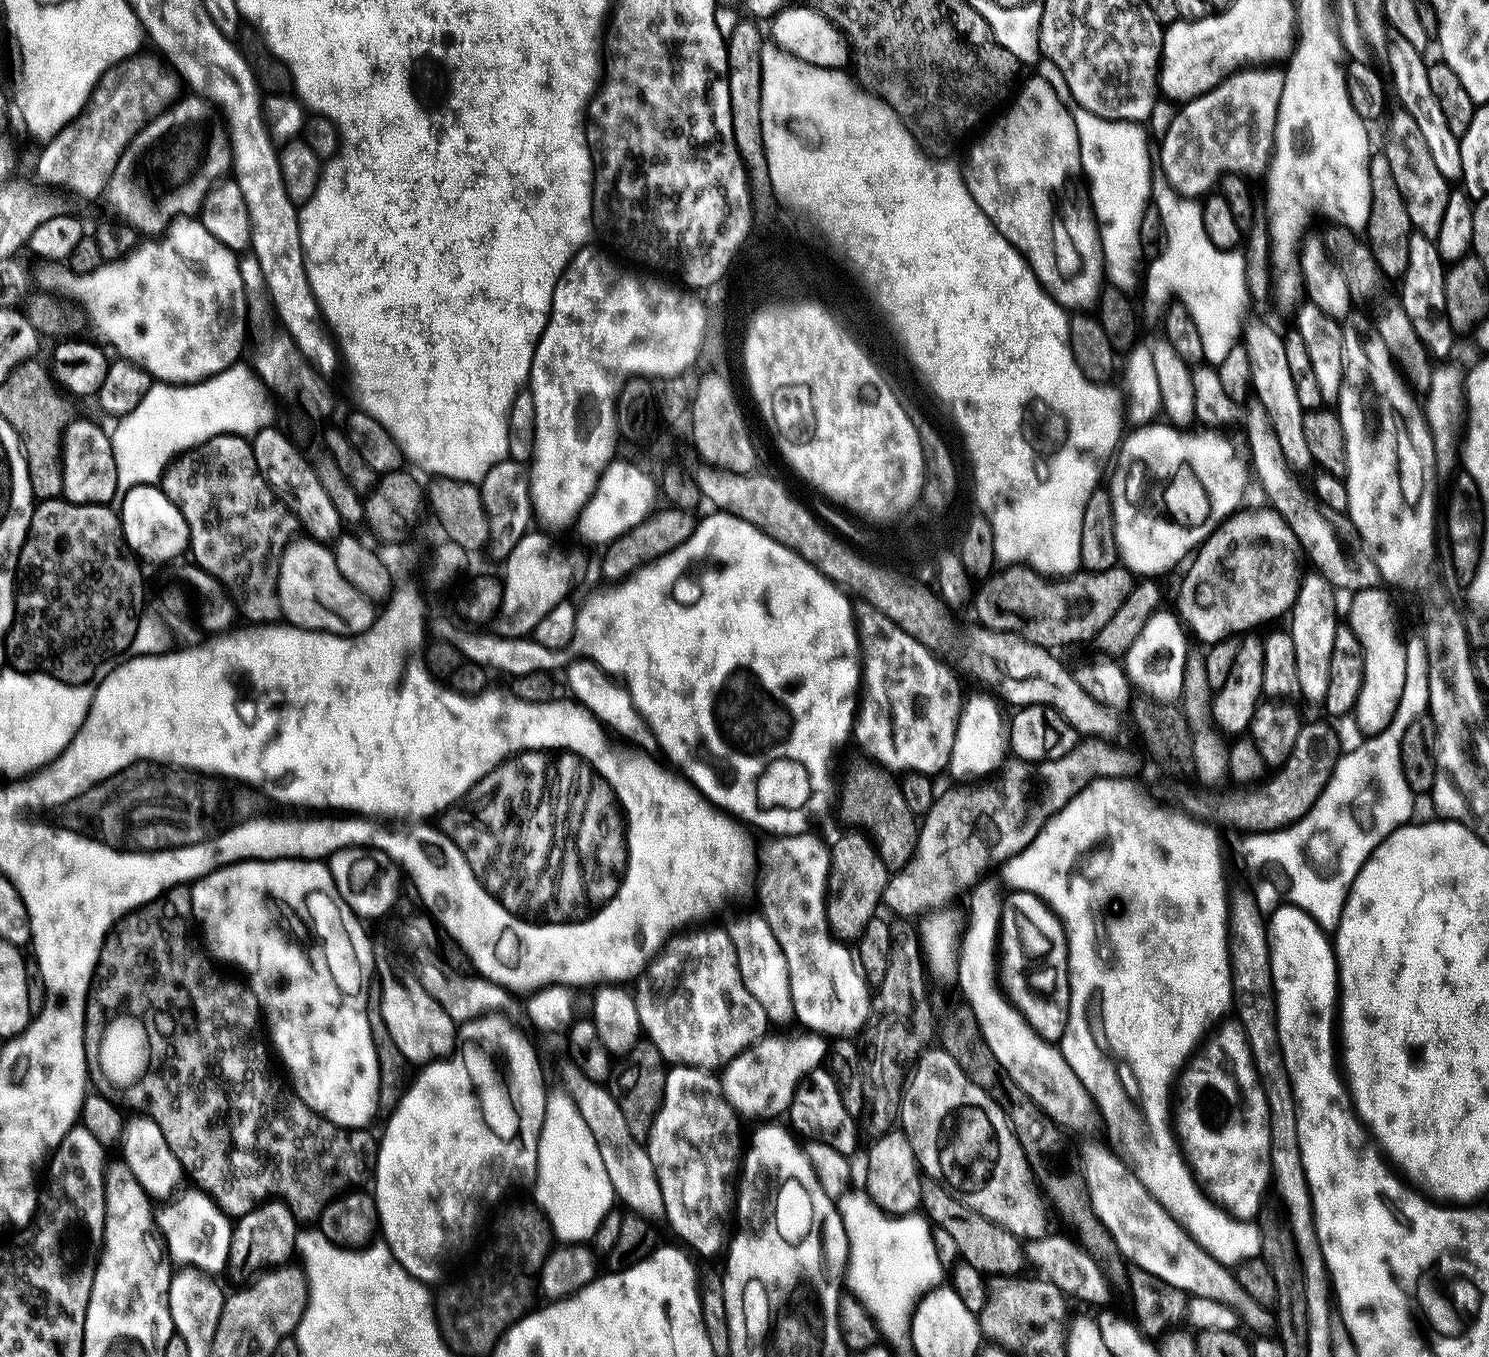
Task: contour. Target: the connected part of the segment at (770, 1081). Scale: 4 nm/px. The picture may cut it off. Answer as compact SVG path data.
M766 1034L760 1040L755 1040L724 1065L719 1073L720 1095L741 1117L776 1118L779 1112L780 1115L787 1113L801 1080L825 1063L830 1044L823 1035L772 1035Z

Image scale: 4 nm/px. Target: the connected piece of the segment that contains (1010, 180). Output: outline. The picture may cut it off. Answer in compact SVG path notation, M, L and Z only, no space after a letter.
M1043 75L1032 76L1024 85L1021 83L1015 89L1011 97L1012 105L977 138L968 152L968 168L963 169L964 181L968 184L970 194L974 202L990 218L990 222L1000 231L1008 241L1024 256L1024 261L1034 270L1034 274L1040 279L1040 285L1060 303L1065 310L1088 310L1095 305L1100 298L1100 289L1105 287L1106 277L1104 275L1104 255L1100 246L1100 231L1096 229L1096 216L1092 213L1092 202L1088 198L1088 189L1082 183L1080 171L1080 143L1076 133L1075 115L1063 104L1061 93L1052 88L1052 83Z

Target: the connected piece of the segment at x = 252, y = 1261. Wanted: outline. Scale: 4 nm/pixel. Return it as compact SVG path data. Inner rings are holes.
M273 1198L260 1204L254 1210L250 1210L245 1216L235 1221L232 1229L232 1241L228 1255L230 1272L236 1276L252 1278L267 1269L289 1263L293 1259L292 1252L297 1251L297 1231L296 1216L280 1200Z

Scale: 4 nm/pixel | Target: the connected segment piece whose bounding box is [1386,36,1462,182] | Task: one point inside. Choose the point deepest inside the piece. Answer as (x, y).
(1410, 79)

